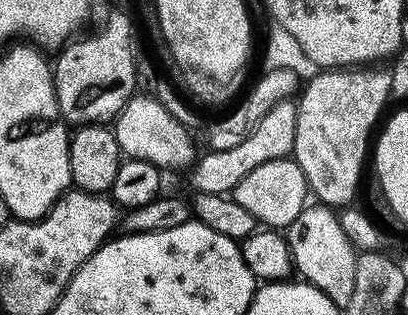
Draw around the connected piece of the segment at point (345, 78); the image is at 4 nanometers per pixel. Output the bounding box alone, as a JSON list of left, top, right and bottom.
[292,68,390,208]

